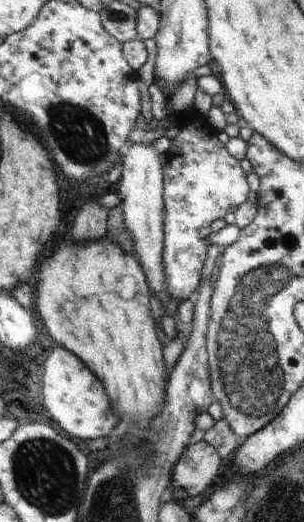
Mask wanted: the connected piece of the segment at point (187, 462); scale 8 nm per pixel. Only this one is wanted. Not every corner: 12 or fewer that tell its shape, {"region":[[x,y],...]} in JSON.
{"region":[[204,440],[173,469],[173,498],[205,494],[223,463]]}

